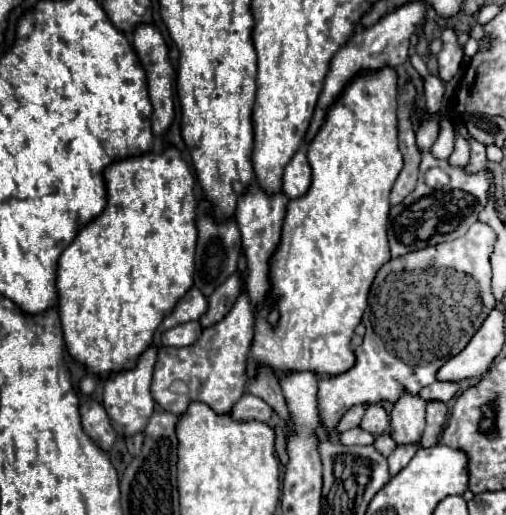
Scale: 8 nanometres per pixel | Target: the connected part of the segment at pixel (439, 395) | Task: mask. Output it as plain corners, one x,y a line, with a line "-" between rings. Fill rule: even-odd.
435,381
427,387
423,387
419,391
419,395
425,399
425,401
431,401
431,399
439,399
439,401
449,401
455,393
459,391
459,383
455,381

